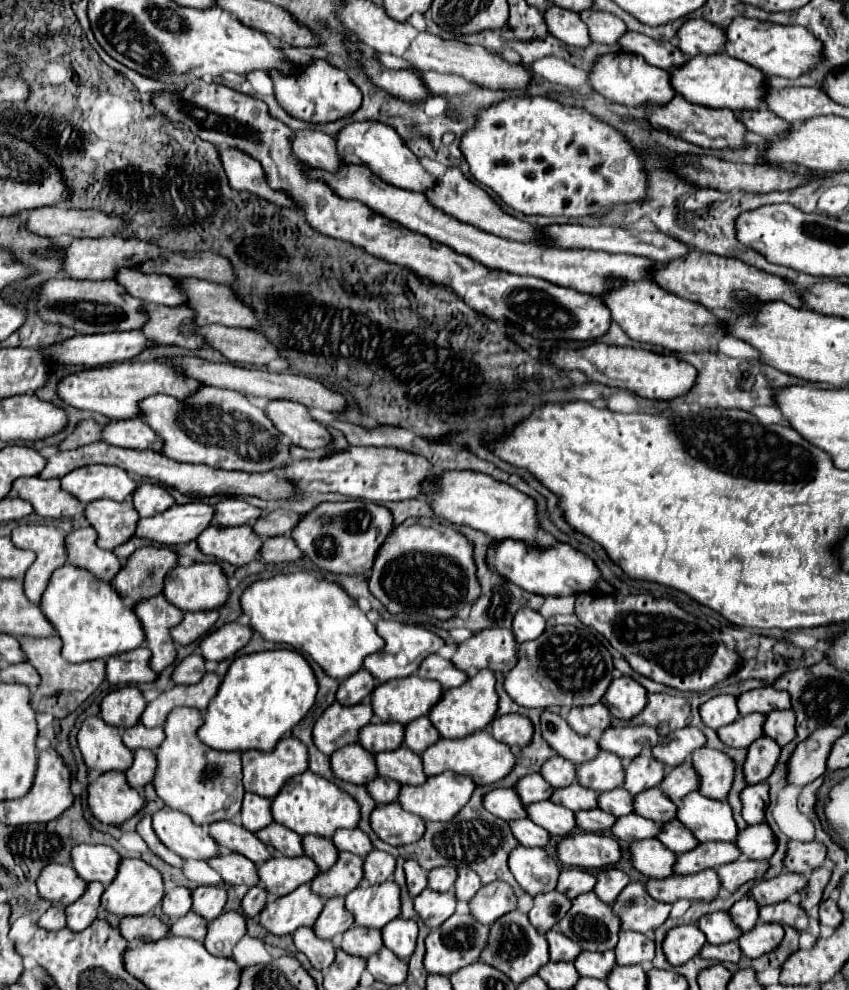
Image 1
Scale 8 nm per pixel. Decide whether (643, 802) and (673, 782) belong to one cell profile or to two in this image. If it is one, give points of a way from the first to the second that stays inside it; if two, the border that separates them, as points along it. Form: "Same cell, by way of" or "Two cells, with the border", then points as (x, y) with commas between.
Two cells, with the border (658, 786), (660, 788), (660, 791), (662, 791), (662, 793), (665, 794), (666, 797), (669, 797), (675, 804), (677, 804)

